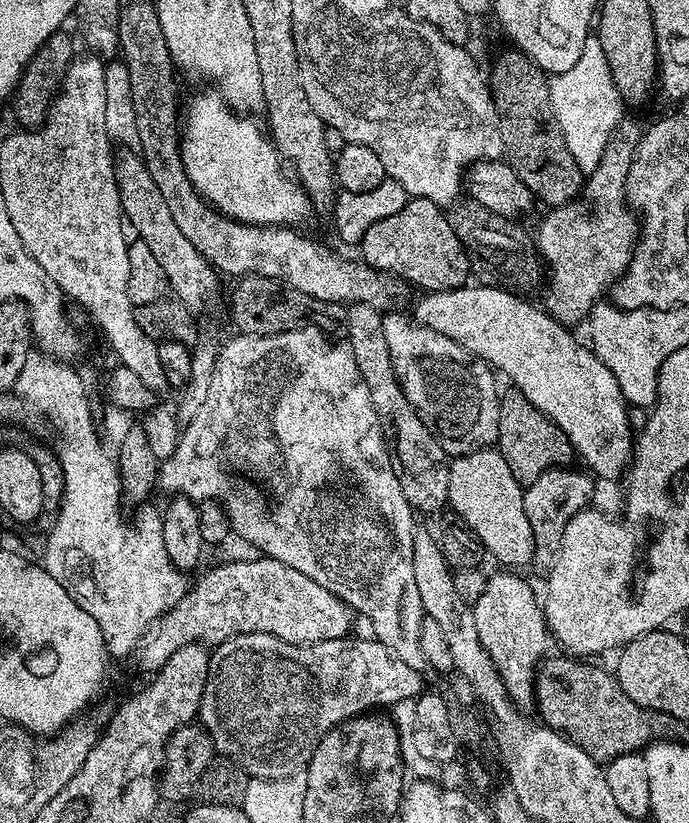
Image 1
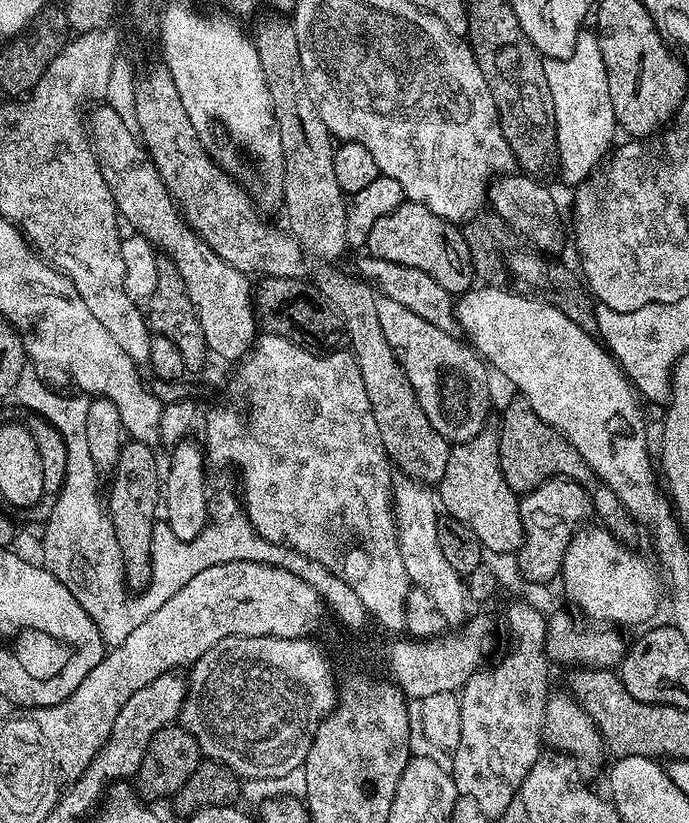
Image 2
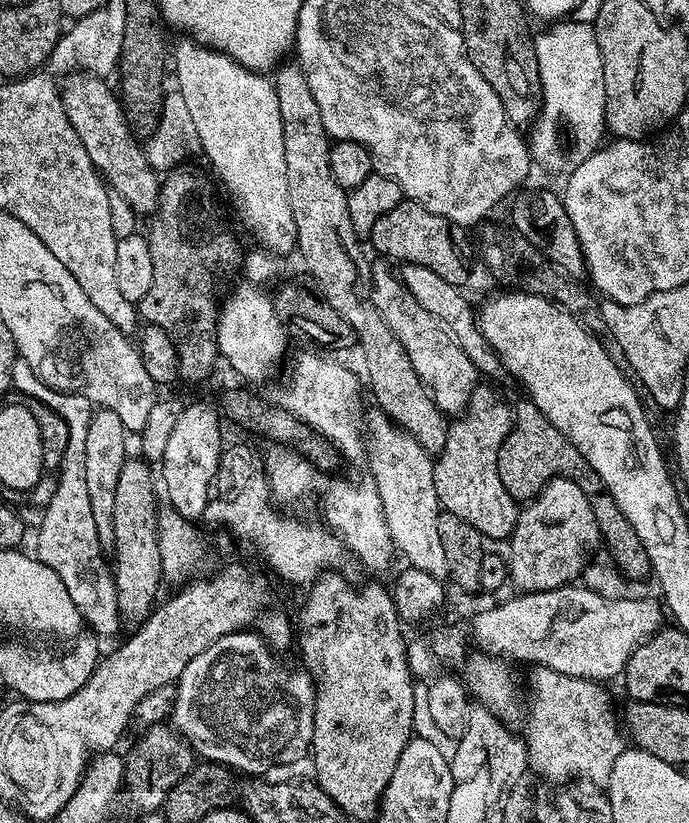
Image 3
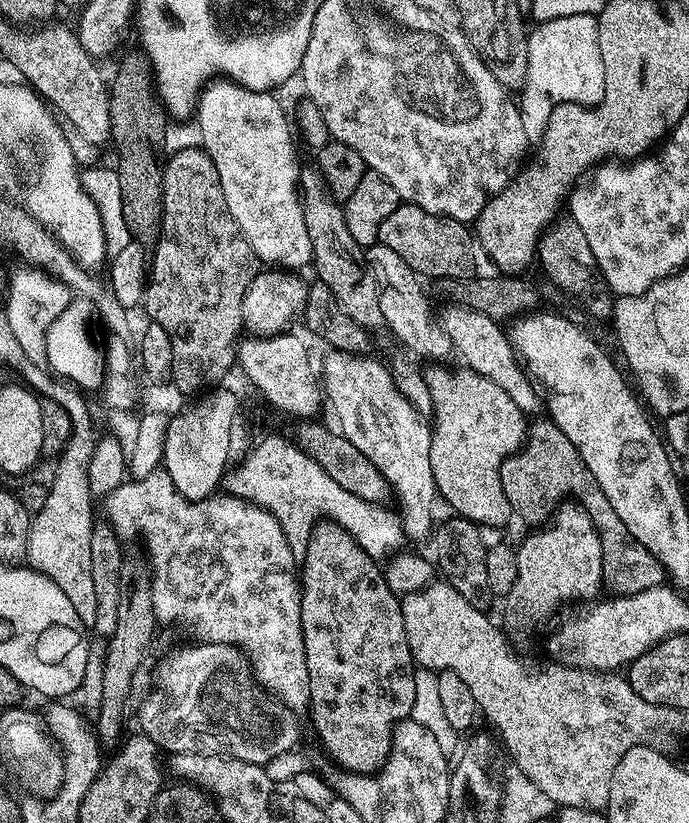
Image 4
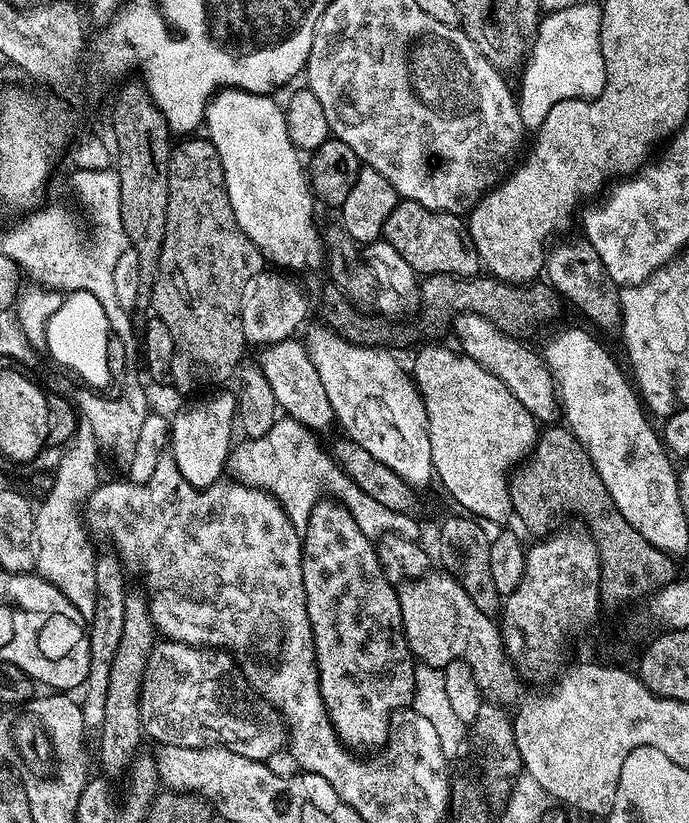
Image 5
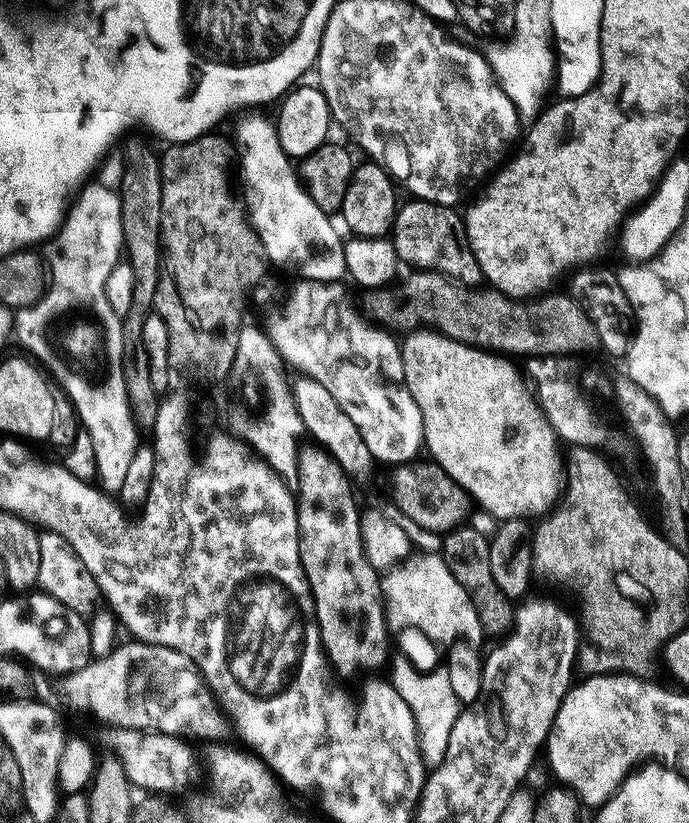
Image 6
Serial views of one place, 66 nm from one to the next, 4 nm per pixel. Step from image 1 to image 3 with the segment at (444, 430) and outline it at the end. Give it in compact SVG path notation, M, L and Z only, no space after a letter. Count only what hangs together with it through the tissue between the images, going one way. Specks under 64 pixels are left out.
M373 259L371 265L372 297L374 306L378 306L378 314L382 314L386 326L394 330L394 338L402 342L406 358L410 358L410 366L414 366L414 374L418 374L418 378L428 387L438 410L445 417L459 417L468 411L472 393L478 387L478 373L474 362L470 362L470 358L466 358L466 354L458 350L450 334L446 334L446 330L442 330L442 326L434 318L434 314L426 314L426 310L422 310L422 306L414 302L414 294L406 290L387 259Z

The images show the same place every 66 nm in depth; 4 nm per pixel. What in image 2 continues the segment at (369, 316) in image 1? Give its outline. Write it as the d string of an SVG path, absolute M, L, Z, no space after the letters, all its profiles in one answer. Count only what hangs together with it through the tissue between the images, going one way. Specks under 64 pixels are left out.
M328 272L318 288L323 299L335 308L348 328L350 354L362 374L366 398L370 398L370 410L374 414L374 422L378 422L384 451L395 467L404 471L401 473L405 477L429 486L439 485L442 474L446 474L446 462L450 462L450 441L442 438L442 434L430 426L430 418L426 418L422 406L418 406L418 398L390 342L386 342L386 334L382 334L382 325L378 323L377 293L371 284L353 276L347 276L344 272Z

